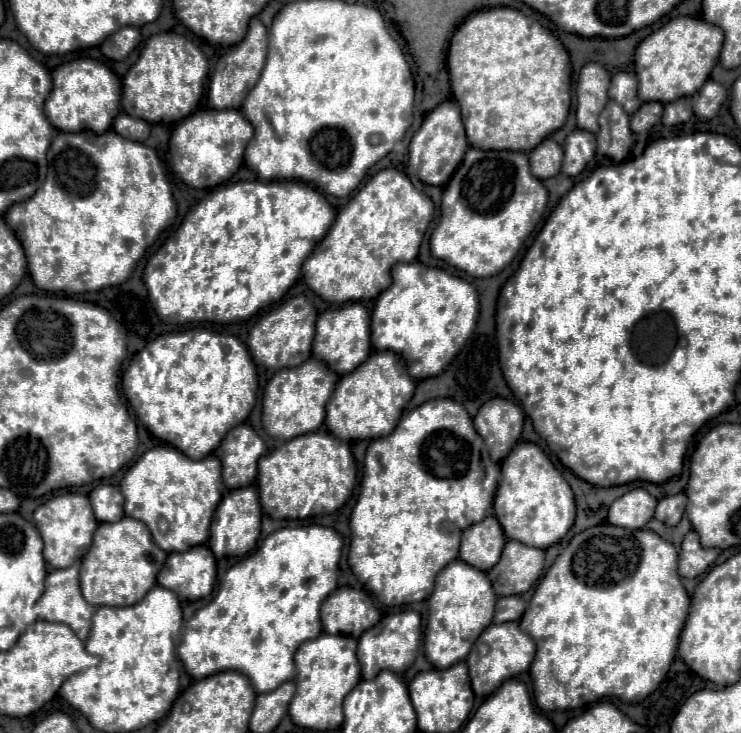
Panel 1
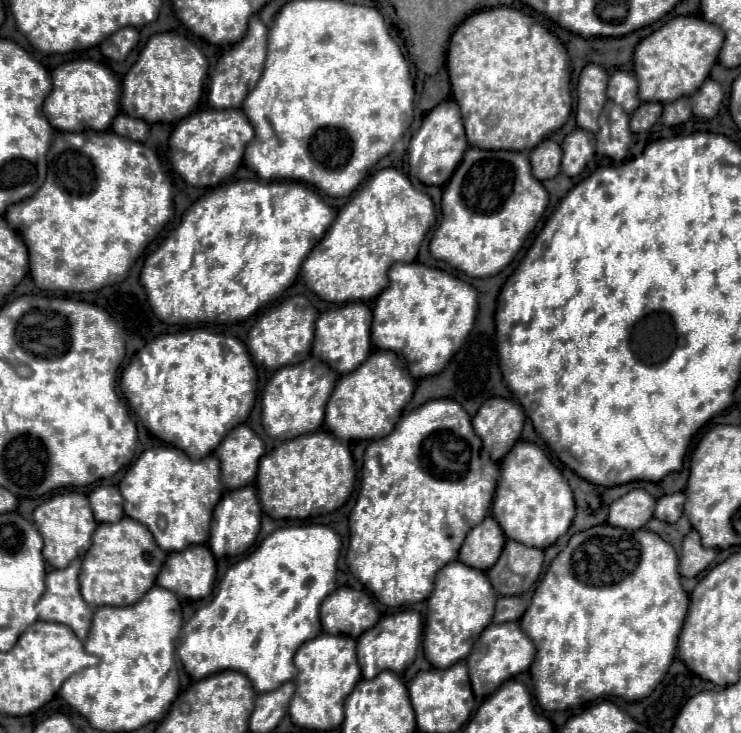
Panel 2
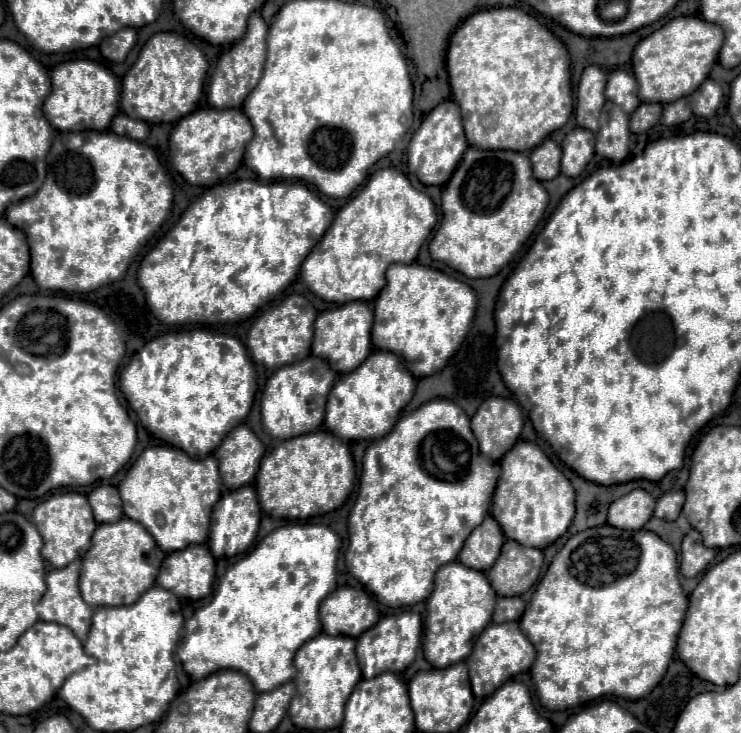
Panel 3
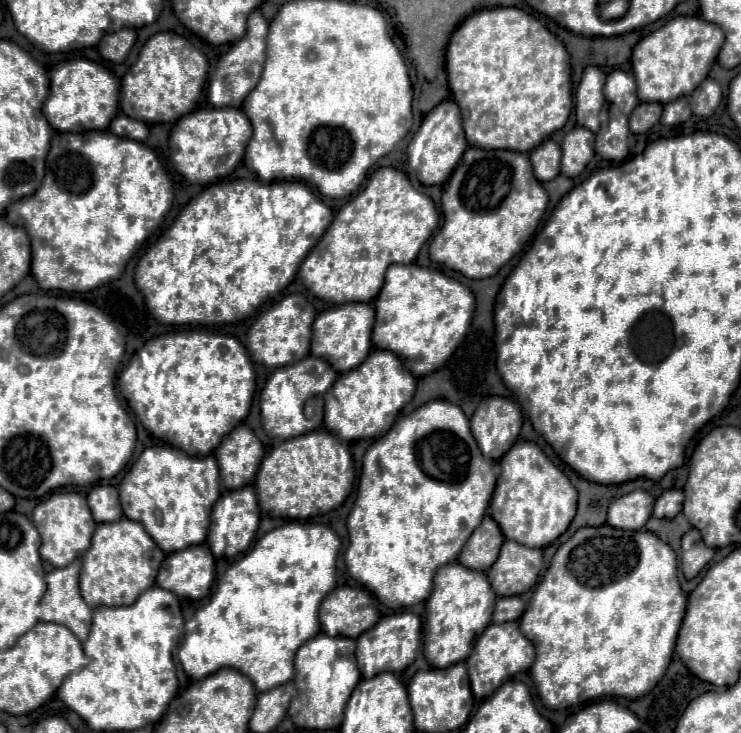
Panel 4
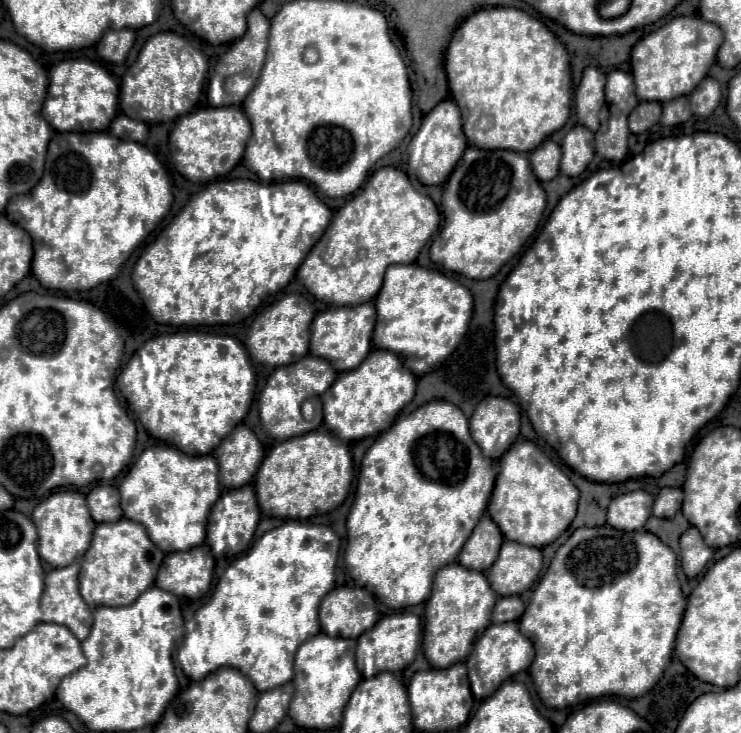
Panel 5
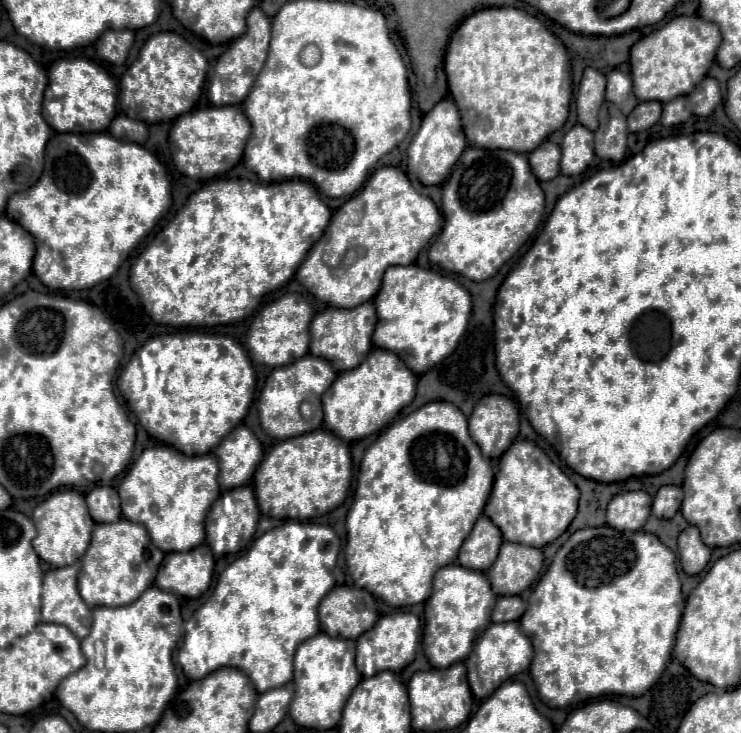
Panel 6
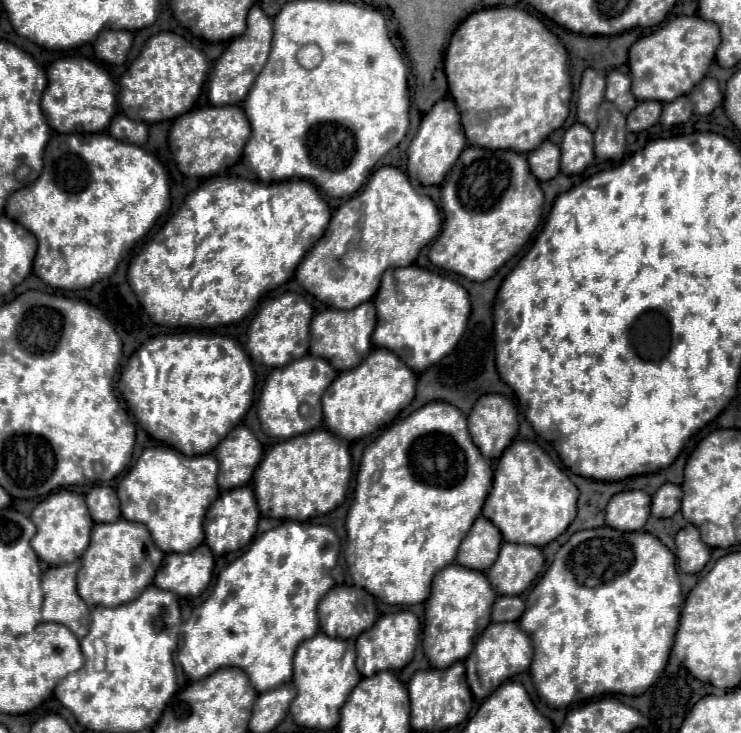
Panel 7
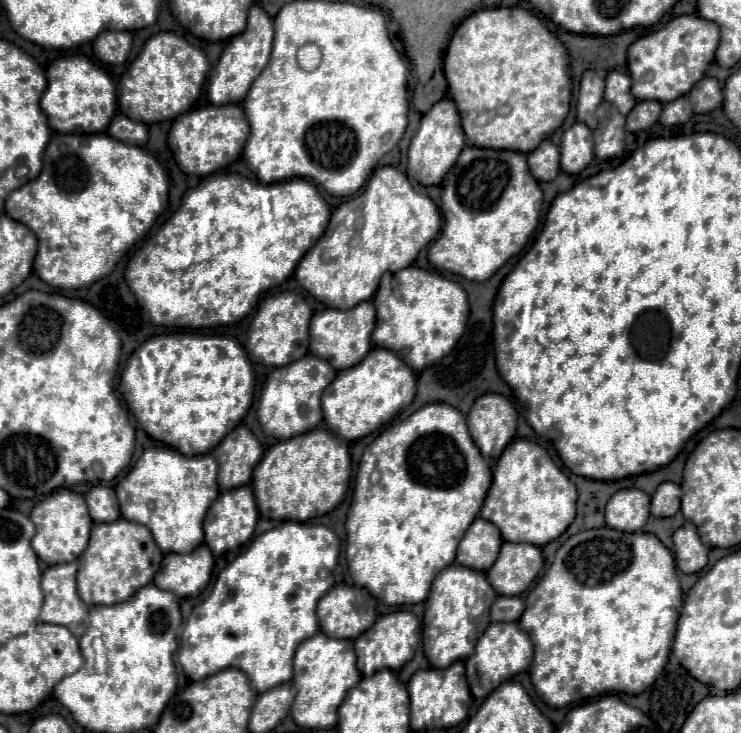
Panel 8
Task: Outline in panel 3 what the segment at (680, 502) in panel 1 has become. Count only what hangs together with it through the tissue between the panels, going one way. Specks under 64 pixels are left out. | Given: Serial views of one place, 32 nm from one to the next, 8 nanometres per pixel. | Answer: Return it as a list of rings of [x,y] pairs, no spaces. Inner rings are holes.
[[[682,490],[666,492],[658,498],[656,508],[654,508],[654,516],[662,518],[662,520],[676,520],[680,510],[682,510],[682,504],[684,504],[684,492]]]

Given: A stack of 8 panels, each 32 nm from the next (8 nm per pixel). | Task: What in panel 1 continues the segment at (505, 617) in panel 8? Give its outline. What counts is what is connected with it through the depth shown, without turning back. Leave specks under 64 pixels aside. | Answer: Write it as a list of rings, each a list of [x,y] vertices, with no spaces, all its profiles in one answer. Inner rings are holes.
[[[520,596],[498,598],[498,602],[496,602],[496,614],[494,614],[494,624],[520,620],[522,614],[524,614],[524,610],[526,610],[526,602]]]

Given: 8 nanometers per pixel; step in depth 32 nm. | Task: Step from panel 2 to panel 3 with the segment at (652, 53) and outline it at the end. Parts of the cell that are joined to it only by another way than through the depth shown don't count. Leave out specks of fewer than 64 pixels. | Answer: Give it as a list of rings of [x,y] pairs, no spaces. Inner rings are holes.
[[[698,16],[672,18],[660,30],[640,40],[632,54],[632,66],[638,82],[640,100],[666,104],[692,94],[708,76],[712,64],[718,58],[722,42],[724,42],[722,28]]]

